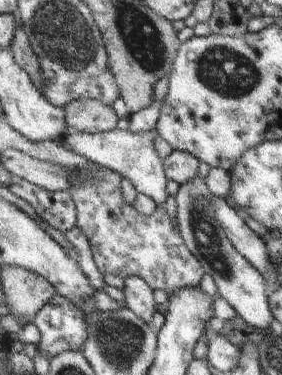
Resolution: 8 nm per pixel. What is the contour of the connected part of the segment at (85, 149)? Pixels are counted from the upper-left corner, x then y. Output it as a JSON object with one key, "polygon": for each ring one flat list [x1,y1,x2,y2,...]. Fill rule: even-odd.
{"polygon":[[120,129,111,130,106,133,88,134,71,130,63,135,65,144,77,155,90,159,96,165,106,167,122,178,128,179,138,193,143,193,156,202,156,206,163,205,168,199,166,193,167,178,164,175,162,160,154,148,154,137,157,133,152,130,146,133,133,133]]}

